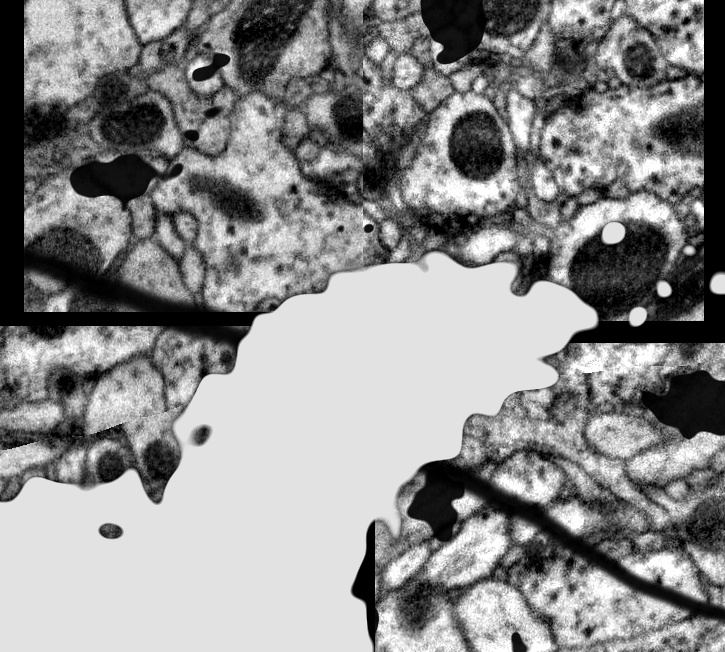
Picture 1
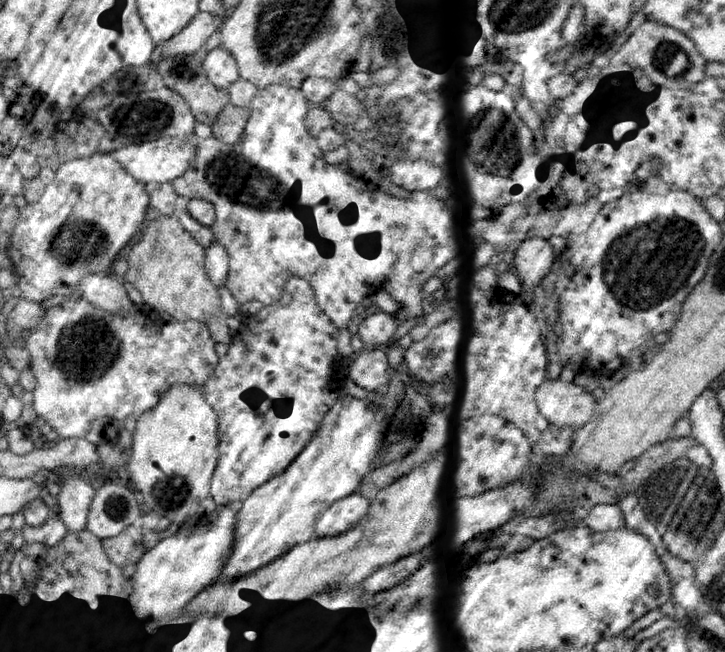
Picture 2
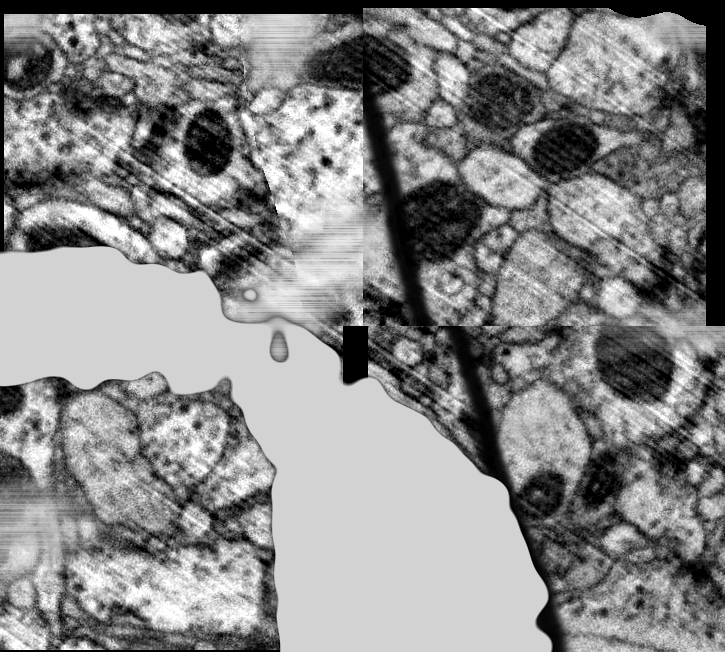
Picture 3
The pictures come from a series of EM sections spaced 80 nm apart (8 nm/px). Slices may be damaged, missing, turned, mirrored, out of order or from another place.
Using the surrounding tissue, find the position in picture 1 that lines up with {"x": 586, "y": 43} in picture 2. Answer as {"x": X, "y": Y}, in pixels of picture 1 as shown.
{"x": 565, "y": 46}

